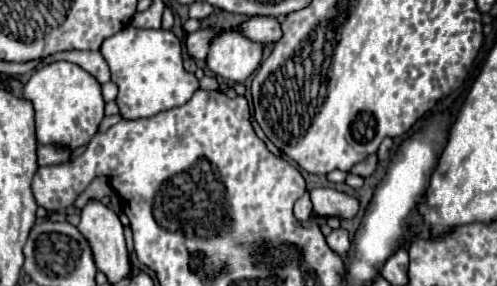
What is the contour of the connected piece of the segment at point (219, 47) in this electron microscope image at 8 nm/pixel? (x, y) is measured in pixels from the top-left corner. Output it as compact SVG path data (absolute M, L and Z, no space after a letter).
M222 32L212 40L208 52L208 68L228 82L244 82L256 72L262 60L260 44L244 40L240 32Z

